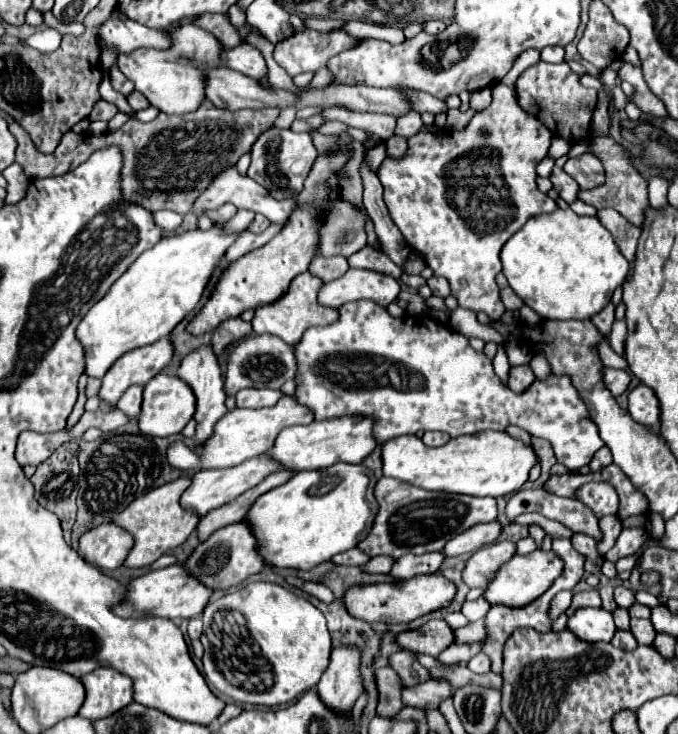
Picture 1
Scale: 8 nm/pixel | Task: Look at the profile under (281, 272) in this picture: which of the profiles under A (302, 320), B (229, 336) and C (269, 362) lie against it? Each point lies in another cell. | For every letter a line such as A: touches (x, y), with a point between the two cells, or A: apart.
A: touches (285, 292)
B: touches (225, 320)
C: apart

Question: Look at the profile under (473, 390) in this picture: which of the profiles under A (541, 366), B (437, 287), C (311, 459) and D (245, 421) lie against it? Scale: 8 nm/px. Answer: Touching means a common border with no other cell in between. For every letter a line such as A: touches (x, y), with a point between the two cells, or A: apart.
A: touches (544, 377)
B: apart
C: touches (354, 415)
D: touches (304, 406)

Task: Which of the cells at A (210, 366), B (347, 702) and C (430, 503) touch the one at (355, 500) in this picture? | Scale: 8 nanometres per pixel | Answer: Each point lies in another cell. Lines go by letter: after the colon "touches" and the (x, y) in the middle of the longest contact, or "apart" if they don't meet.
A: apart
B: apart
C: touches (376, 513)

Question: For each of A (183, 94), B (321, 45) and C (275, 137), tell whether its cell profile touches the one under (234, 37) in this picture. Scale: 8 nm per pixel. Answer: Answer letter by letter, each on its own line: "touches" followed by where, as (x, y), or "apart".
A: touches (210, 32)
B: apart
C: apart

